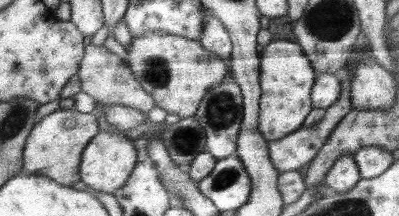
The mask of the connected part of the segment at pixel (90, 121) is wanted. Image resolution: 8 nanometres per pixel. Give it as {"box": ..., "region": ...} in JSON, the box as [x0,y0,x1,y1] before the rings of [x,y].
{"box":[25,108,100,186],"region":[[[73,108],[59,109],[47,115],[35,127],[28,140],[25,151],[25,173],[44,174],[52,176],[61,184],[72,186],[80,181],[80,165],[82,152],[99,132],[100,125],[95,112],[84,113]]]}

